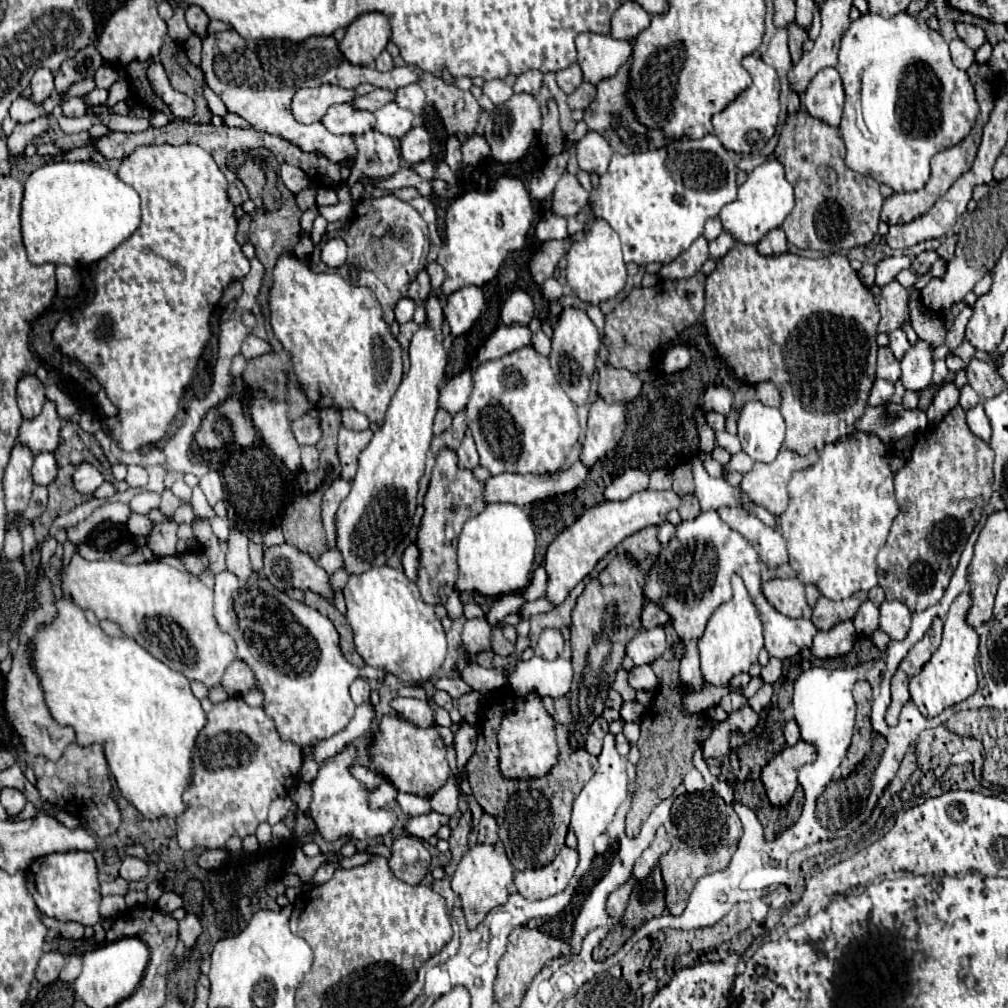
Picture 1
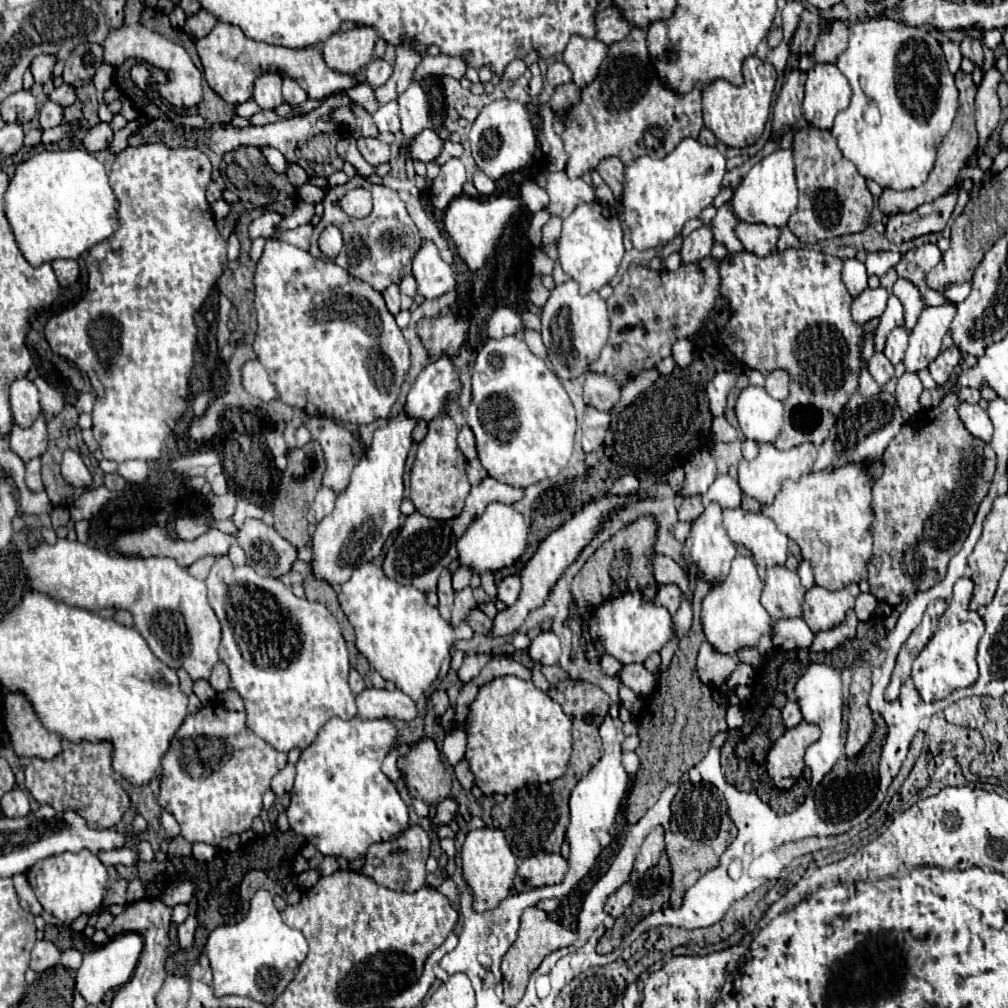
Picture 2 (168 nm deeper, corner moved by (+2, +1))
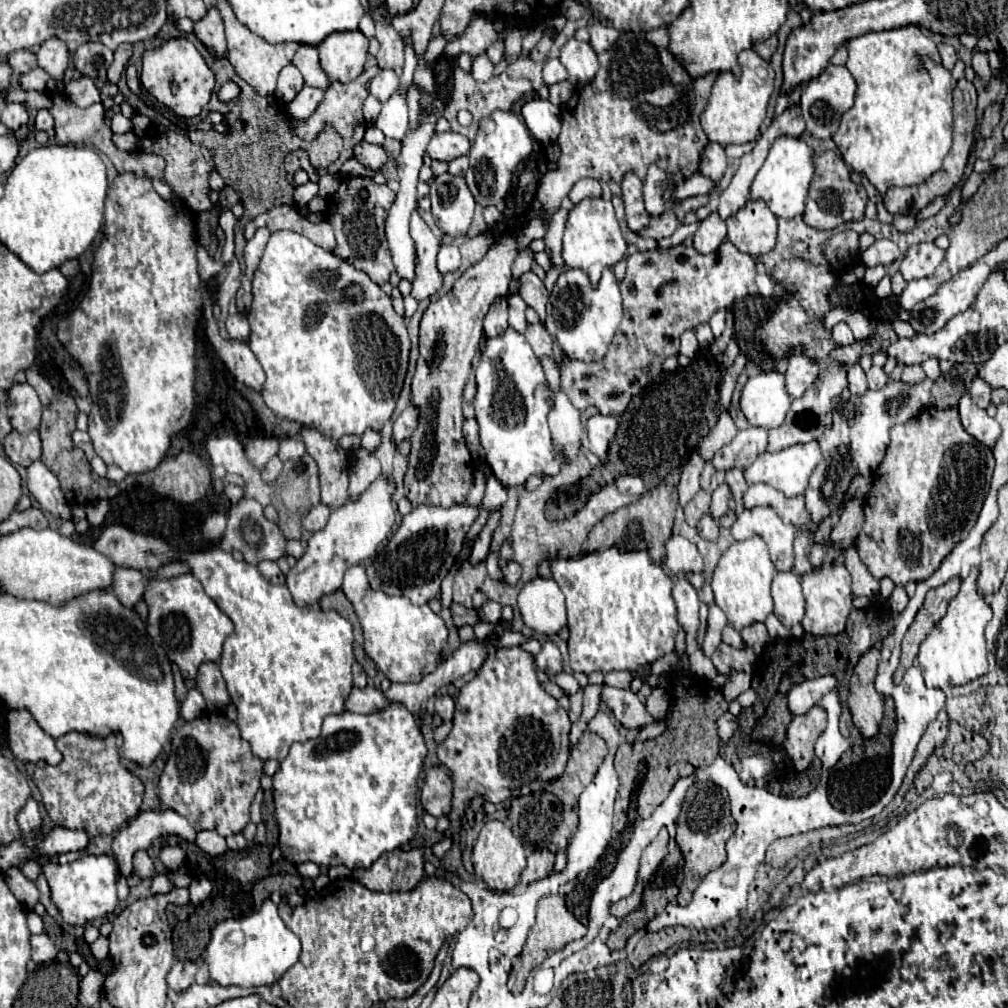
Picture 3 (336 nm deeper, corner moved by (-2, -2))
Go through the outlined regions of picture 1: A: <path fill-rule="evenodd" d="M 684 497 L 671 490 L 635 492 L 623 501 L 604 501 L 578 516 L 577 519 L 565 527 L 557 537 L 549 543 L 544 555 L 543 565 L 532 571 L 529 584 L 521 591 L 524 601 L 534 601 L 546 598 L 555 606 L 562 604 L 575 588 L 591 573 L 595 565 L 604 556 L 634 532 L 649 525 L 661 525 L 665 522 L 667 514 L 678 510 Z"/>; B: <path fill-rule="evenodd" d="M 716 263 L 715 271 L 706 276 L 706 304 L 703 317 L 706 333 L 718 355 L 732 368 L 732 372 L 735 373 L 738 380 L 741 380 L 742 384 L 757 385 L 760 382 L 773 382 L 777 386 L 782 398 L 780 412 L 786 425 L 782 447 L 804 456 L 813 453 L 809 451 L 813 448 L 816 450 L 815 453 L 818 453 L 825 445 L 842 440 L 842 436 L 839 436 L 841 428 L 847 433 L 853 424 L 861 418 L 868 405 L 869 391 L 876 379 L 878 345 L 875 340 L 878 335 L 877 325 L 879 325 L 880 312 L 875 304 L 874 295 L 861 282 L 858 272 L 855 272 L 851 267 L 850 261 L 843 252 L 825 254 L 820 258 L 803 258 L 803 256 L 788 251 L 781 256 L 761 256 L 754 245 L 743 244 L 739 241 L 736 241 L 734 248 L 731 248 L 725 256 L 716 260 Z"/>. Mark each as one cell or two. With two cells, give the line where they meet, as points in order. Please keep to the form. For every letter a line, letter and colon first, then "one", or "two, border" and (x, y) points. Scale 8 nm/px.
A: two, border (543, 564), (546, 574), (544, 596)
B: one

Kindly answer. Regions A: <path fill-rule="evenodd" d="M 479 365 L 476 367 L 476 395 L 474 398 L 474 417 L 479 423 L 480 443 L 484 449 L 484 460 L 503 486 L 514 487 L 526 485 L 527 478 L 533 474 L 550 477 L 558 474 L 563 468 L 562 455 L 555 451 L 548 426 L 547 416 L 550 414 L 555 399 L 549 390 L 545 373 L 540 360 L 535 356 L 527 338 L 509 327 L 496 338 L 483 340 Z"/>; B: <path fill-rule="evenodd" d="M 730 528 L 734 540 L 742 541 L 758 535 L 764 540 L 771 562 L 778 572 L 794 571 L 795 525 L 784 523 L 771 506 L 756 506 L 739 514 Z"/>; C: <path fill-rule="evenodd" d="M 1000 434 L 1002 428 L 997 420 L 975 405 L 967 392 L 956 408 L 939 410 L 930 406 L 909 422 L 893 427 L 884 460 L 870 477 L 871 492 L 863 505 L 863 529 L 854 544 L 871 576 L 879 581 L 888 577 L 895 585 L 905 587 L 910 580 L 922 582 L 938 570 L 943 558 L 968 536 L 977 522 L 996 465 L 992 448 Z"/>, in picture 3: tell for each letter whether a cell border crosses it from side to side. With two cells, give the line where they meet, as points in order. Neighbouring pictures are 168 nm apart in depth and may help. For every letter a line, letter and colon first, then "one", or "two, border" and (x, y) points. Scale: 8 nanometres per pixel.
A: one
B: one
C: two, border (956, 408), (962, 427), (991, 449)

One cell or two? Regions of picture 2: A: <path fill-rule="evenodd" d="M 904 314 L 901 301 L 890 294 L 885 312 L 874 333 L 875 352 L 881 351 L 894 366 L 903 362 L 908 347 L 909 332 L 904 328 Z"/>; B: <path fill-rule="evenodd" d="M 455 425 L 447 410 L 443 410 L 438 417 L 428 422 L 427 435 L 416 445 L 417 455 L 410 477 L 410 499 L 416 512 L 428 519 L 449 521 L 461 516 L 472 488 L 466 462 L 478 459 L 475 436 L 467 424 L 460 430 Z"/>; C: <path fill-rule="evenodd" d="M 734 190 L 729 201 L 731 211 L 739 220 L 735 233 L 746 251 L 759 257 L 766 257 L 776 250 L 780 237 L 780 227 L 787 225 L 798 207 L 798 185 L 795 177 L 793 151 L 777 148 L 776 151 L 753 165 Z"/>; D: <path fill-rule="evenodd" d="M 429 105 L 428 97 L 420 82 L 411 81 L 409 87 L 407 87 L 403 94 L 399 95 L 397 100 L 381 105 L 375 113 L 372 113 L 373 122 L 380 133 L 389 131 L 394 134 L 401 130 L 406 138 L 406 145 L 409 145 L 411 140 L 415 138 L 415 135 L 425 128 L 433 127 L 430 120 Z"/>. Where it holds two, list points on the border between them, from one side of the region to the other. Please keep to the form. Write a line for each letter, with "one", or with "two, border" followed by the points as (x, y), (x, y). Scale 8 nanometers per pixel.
A: two, border (903, 328), (896, 327), (886, 336), (882, 352)
B: two, border (458, 430), (456, 445), (466, 461)
C: two, border (739, 222), (761, 222), (779, 228)
D: two, border (396, 100), (399, 115), (400, 129)

